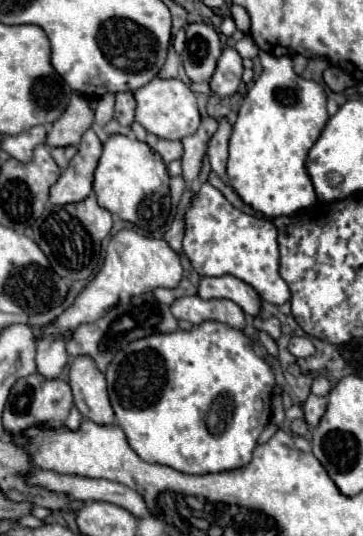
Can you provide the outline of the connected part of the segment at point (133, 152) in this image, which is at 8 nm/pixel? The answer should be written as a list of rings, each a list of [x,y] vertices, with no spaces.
[[[113,134],[103,142],[103,152],[93,172],[93,192],[99,206],[107,208],[111,214],[117,214],[121,220],[137,224],[143,230],[157,230],[169,216],[171,196],[167,166],[163,158],[159,158],[159,154],[147,146],[147,142],[139,142],[133,136]]]

